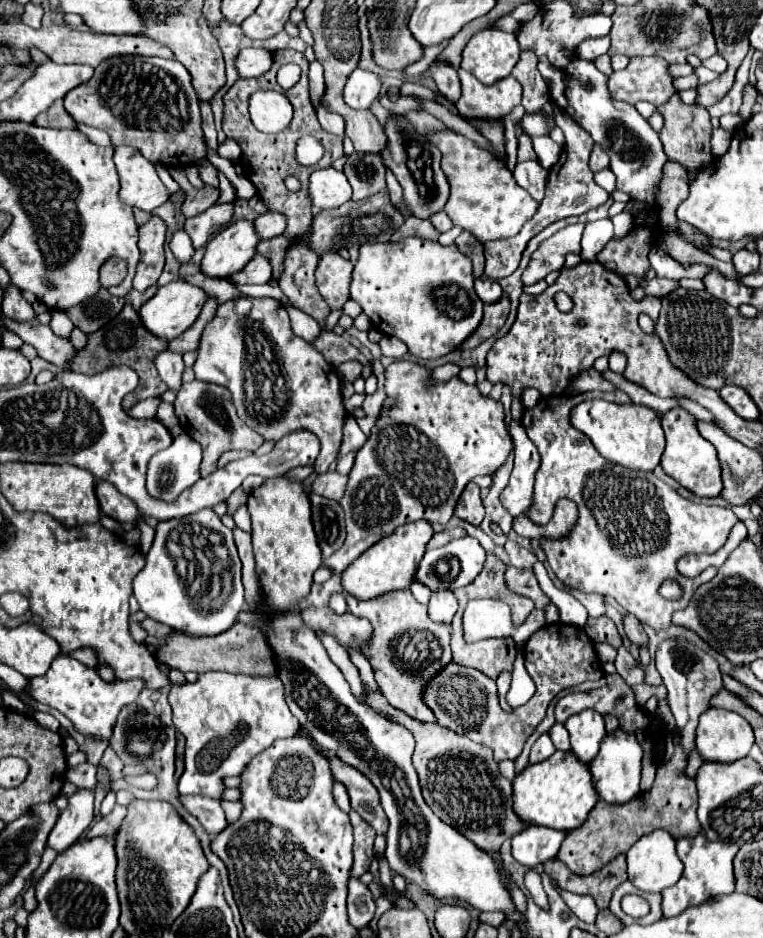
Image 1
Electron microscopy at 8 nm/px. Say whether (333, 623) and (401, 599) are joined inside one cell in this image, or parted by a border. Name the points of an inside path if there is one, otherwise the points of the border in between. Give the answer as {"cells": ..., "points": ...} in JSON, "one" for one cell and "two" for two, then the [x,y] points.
{"cells":"two","points":[[348,611],[351,611],[355,616],[368,618],[371,621],[371,624],[373,625],[373,637],[371,638],[370,645],[364,645],[362,653]]}

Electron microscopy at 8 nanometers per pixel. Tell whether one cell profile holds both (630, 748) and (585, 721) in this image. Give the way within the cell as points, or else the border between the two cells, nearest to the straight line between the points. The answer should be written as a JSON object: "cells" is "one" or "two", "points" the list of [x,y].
{"cells":"two","points":[[589,765],[591,760],[599,753],[600,745],[605,739],[606,733]]}

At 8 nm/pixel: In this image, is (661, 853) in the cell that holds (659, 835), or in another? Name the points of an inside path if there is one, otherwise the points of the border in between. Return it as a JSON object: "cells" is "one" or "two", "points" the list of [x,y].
{"cells":"one","points":[[661,844]]}

